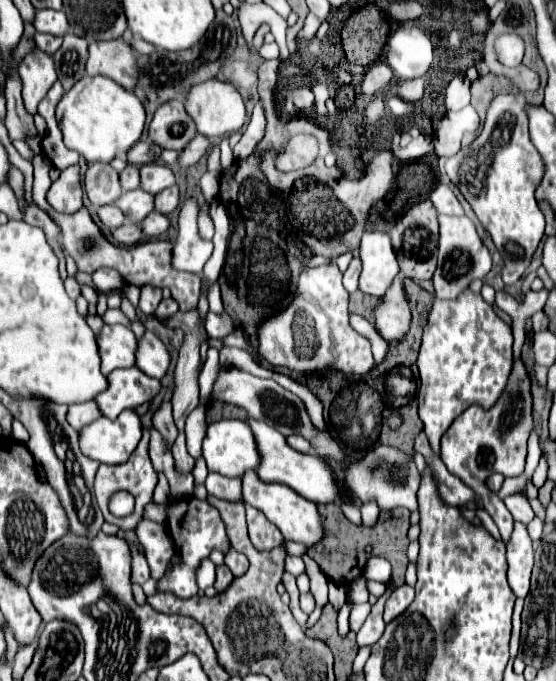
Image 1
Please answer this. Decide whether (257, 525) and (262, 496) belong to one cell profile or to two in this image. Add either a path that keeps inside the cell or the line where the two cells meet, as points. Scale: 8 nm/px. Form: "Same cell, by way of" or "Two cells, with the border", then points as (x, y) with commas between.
Two cells, with the border (245, 505), (253, 506), (256, 510), (260, 510), (262, 514), (265, 514), (266, 518), (280, 530), (283, 539)

